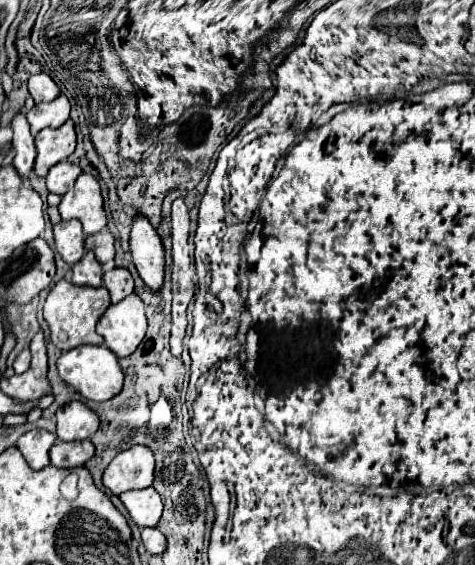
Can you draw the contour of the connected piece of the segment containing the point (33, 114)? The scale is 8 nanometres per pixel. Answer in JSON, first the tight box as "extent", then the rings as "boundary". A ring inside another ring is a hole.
{"extent":[25,95,69,135],"boundary":[[[59,95],[55,101],[49,103],[39,103],[33,109],[25,113],[29,125],[31,125],[31,135],[37,135],[45,127],[59,127],[69,119],[69,99],[65,95]]]}

